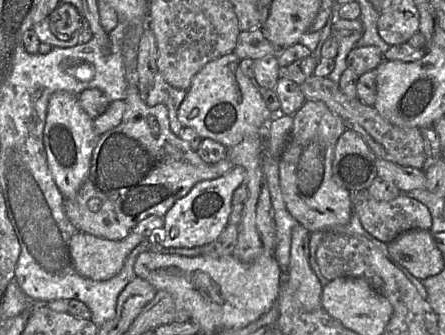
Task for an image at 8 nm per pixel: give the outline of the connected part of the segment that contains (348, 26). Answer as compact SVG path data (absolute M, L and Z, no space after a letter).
M336 17L331 25L330 35L336 39L338 49L334 58L334 68L327 77L339 84L340 77L347 68L347 56L363 35L362 22L359 18L346 20Z

